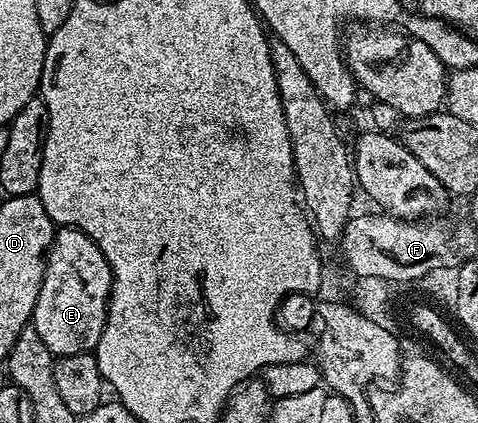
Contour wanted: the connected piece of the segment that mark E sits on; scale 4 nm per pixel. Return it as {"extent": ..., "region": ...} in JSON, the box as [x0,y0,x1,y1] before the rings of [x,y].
{"extent":[32,227,114,358],"region":[[[59,227],[55,231],[50,253],[46,255],[46,273],[32,317],[36,334],[40,334],[40,339],[52,355],[57,358],[97,349],[100,334],[104,334],[113,281],[114,276],[100,246],[96,246],[88,234],[79,228]]]}

